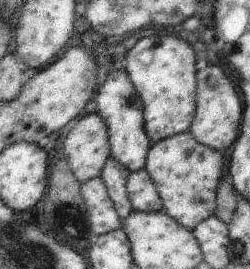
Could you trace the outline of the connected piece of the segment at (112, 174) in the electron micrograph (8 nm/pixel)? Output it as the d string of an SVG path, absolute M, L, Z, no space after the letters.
M110 156L100 175L107 187L110 199L114 202L116 211L121 217L121 227L123 227L123 221L134 211L127 194L129 172L129 169L126 169L120 161Z

